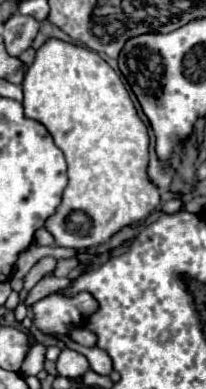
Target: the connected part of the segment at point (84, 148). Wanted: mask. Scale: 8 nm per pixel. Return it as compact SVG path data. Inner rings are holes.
M50 38L38 50L34 64L28 68L24 82L24 114L40 122L68 162L68 186L56 212L44 222L44 228L54 236L54 244L62 248L92 248L106 242L122 226L142 222L160 204L158 188L148 180L148 132L136 114L136 108L106 60L90 48L76 46L64 40Z

